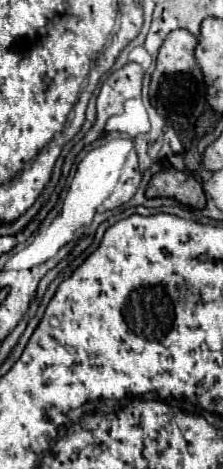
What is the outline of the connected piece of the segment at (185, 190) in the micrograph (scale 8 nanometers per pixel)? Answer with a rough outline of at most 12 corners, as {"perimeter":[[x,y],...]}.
{"perimeter":[[172,167],[150,179],[146,197],[206,207],[202,183]]}

